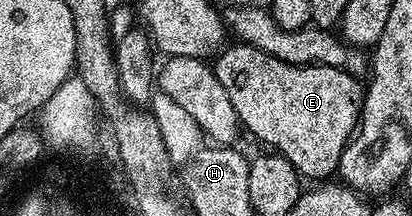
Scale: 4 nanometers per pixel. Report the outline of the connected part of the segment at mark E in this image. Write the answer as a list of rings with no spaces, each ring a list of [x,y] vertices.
[[[235,44],[231,49],[223,48],[217,54],[218,62],[213,62],[212,68],[216,79],[220,79],[220,83],[228,91],[228,99],[232,99],[232,107],[245,132],[247,129],[252,136],[271,145],[269,148],[286,157],[303,178],[333,178],[338,172],[340,157],[344,155],[346,146],[350,144],[360,125],[364,89],[361,84],[358,86],[359,78],[336,66],[293,65],[266,54],[256,46]]]

